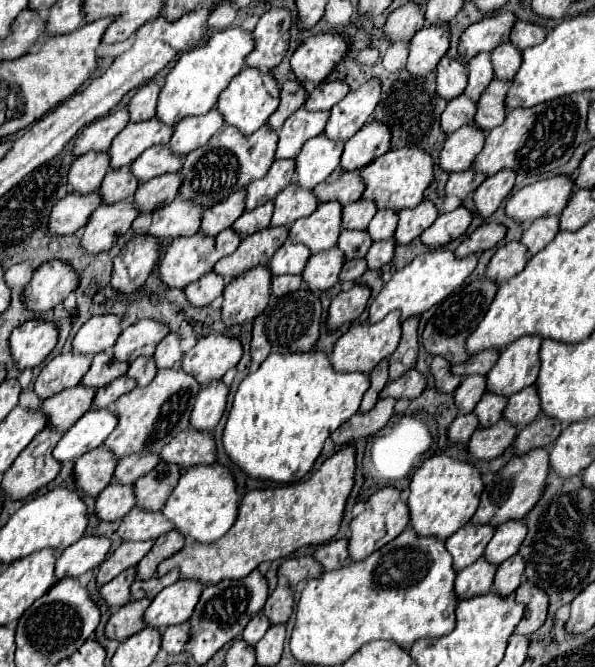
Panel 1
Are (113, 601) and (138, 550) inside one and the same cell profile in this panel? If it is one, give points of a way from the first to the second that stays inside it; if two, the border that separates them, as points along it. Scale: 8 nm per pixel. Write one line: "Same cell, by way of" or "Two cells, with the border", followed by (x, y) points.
Two cells, with the border (100, 587), (111, 582), (111, 580), (119, 576), (121, 572), (124, 572), (125, 570), (128, 570), (132, 567), (136, 567)

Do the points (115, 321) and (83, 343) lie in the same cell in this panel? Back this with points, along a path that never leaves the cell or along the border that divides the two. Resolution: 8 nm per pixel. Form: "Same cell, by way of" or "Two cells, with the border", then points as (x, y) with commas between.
Same cell, by way of (99, 331)

